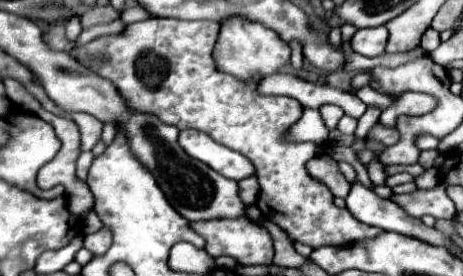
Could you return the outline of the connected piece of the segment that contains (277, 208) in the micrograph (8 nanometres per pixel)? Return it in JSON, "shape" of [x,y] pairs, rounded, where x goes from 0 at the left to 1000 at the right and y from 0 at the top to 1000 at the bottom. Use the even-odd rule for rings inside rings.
{"shape":[[[324,62],[315,76],[268,98],[268,112],[255,127],[220,127],[177,170],[160,170],[156,207],[181,243],[199,250],[207,272],[242,293],[255,337],[272,359],[272,388],[285,409],[337,417],[350,446],[376,453],[384,467],[441,475],[467,518],[488,525],[540,576],[553,605],[553,641],[562,670],[557,750],[566,779],[583,779],[631,873],[648,873],[683,902],[695,888],[752,888],[816,851],[816,822],[778,808],[773,793],[752,779],[752,757],[730,757],[708,678],[665,634],[661,591],[683,569],[687,533],[678,518],[622,518],[613,504],[618,475],[652,424],[652,380],[631,351],[557,344],[555,315],[564,286],[523,297],[462,243],[458,178],[471,134],[471,105],[475,91],[467,76],[389,76]]]}

